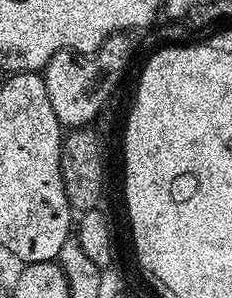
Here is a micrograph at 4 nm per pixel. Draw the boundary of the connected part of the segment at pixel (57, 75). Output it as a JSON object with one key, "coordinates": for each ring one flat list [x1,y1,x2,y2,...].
{"coordinates":[[116,33,106,39,94,52,93,57,83,53,60,53,47,64,45,78,49,105,53,105,53,113,60,124,67,129,79,129,87,123,103,107,103,102,111,95,115,87,115,78,119,71,127,67,127,58,131,55,131,47,123,40,122,34]]}

